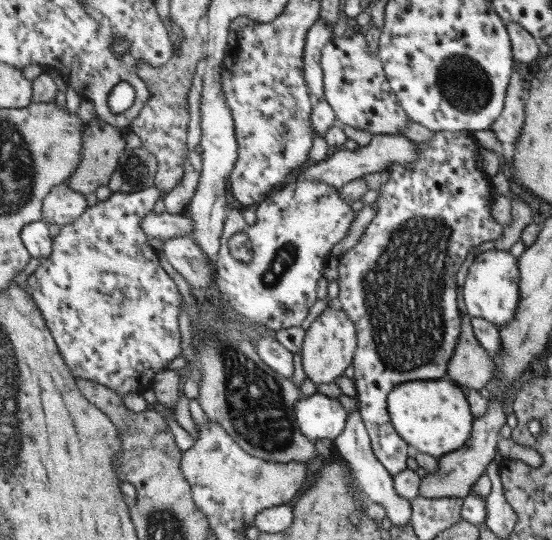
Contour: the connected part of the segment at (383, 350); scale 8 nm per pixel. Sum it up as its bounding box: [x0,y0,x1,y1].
[336,132,502,477]

